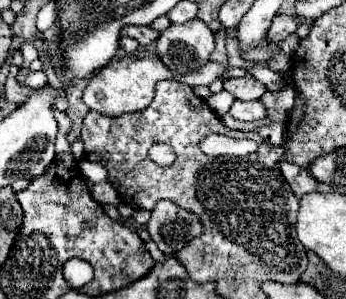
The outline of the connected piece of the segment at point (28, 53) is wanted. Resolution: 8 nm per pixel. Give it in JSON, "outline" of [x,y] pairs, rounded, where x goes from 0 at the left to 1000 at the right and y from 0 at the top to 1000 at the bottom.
{"outline":[[[66,137],[66,144],[61,144],[61,171],[66,171],[66,211],[58,227],[81,231],[90,204],[107,197],[107,164],[101,164],[95,137]]]}

